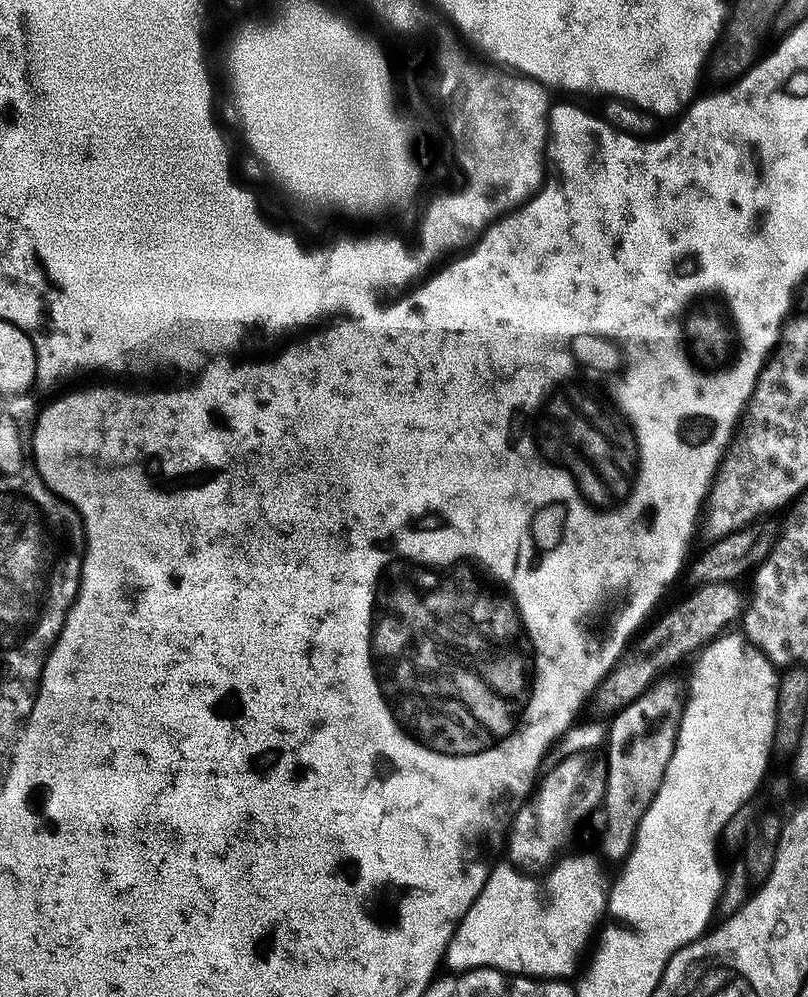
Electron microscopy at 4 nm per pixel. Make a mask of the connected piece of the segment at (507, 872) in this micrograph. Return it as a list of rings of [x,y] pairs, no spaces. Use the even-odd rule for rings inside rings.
[[[599,855],[567,856],[557,859],[541,875],[545,875],[541,880],[535,880],[532,877],[535,875],[511,863],[493,863],[492,873],[486,878],[486,886],[482,886],[478,898],[474,898],[470,910],[466,910],[455,934],[450,938],[446,953],[446,964],[452,967],[449,969],[497,968],[505,974],[545,980],[568,978],[572,971],[575,973],[581,967],[580,955],[583,954],[584,947],[593,943],[608,911],[610,876],[604,873]]]

